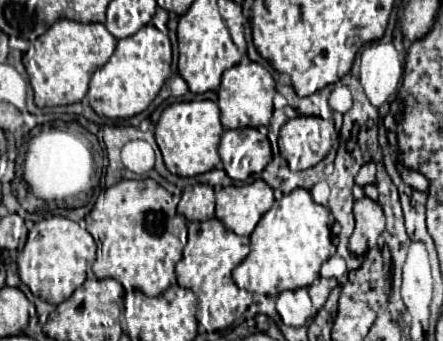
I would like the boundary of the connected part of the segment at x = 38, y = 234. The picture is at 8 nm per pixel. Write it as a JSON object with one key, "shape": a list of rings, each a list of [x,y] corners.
{"shape":[[[60,215],[47,216],[33,225],[25,247],[17,257],[19,277],[34,295],[57,305],[69,299],[69,295],[86,280],[96,249],[93,237],[83,225]]]}

